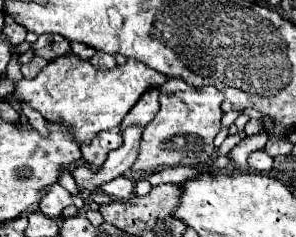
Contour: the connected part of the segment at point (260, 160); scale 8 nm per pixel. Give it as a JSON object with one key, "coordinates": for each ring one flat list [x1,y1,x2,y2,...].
{"coordinates":[[253,151,249,155,249,165,255,169,255,171,271,171,273,167,273,157,267,155,265,151]]}

